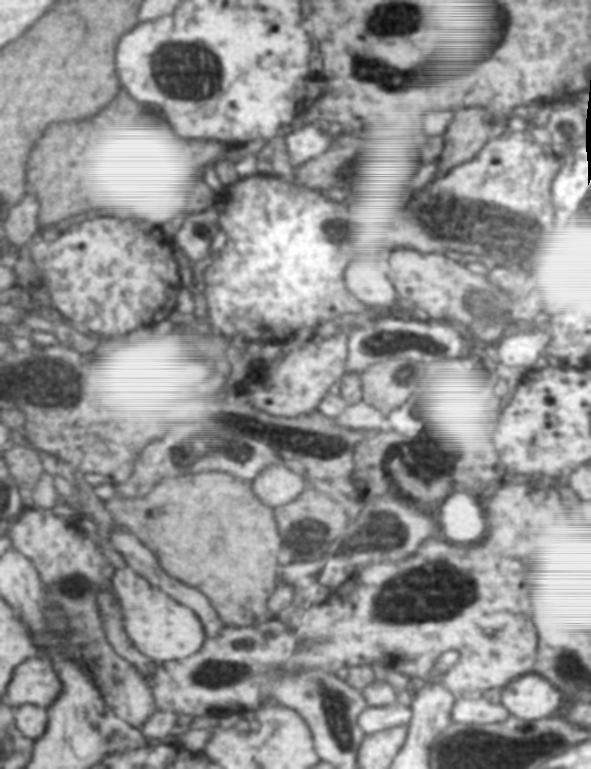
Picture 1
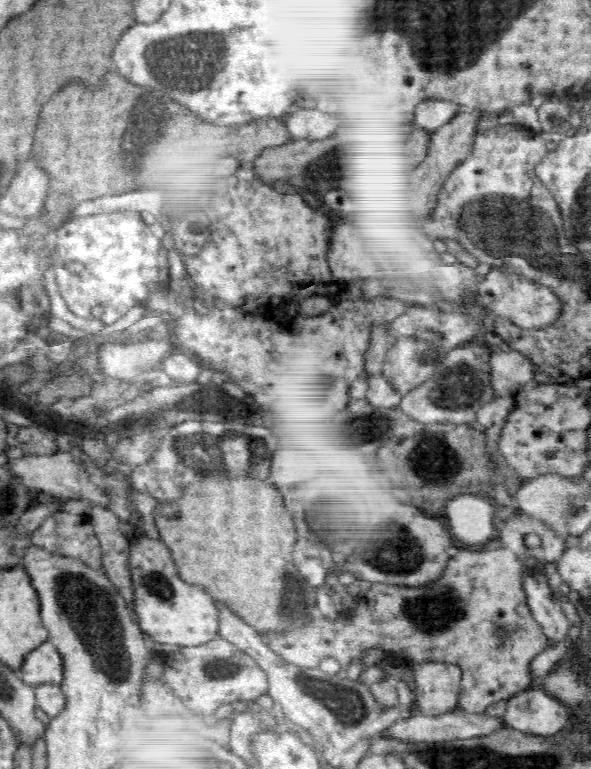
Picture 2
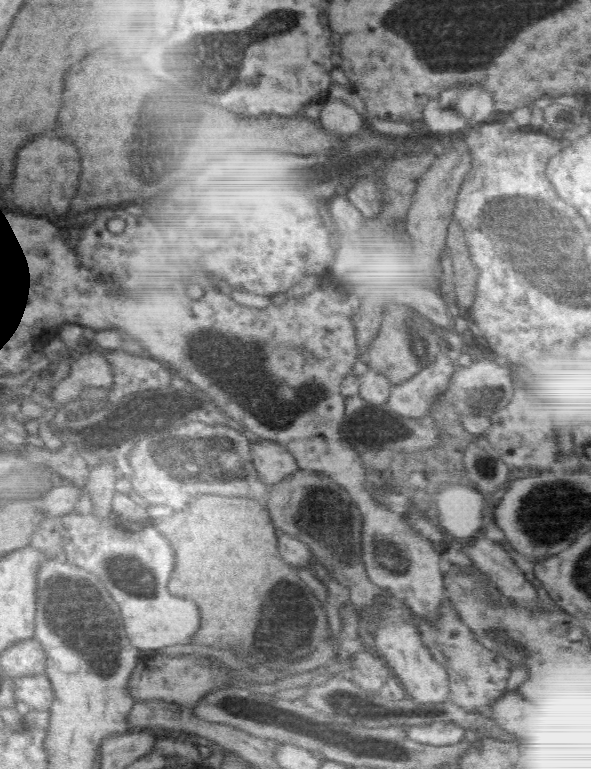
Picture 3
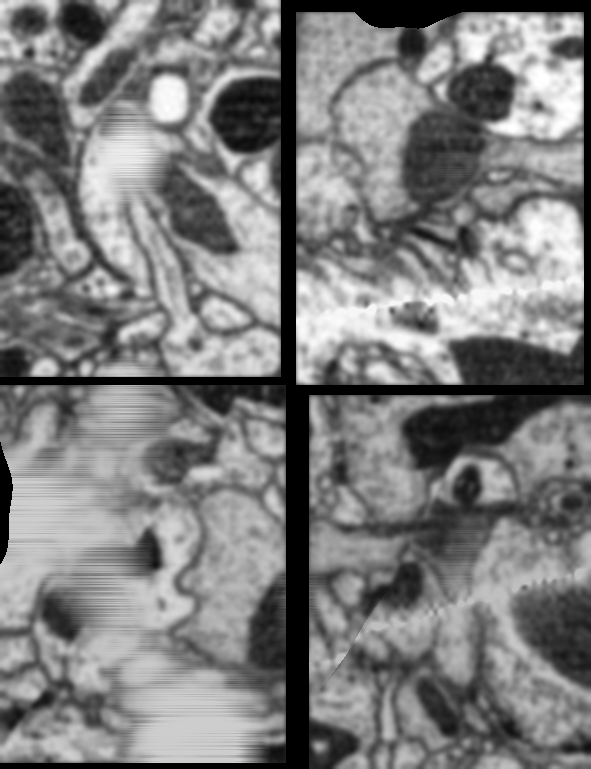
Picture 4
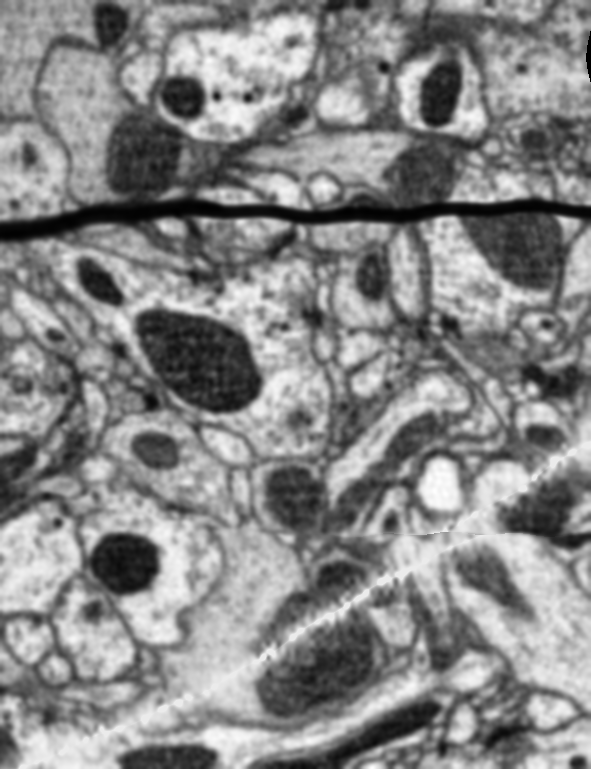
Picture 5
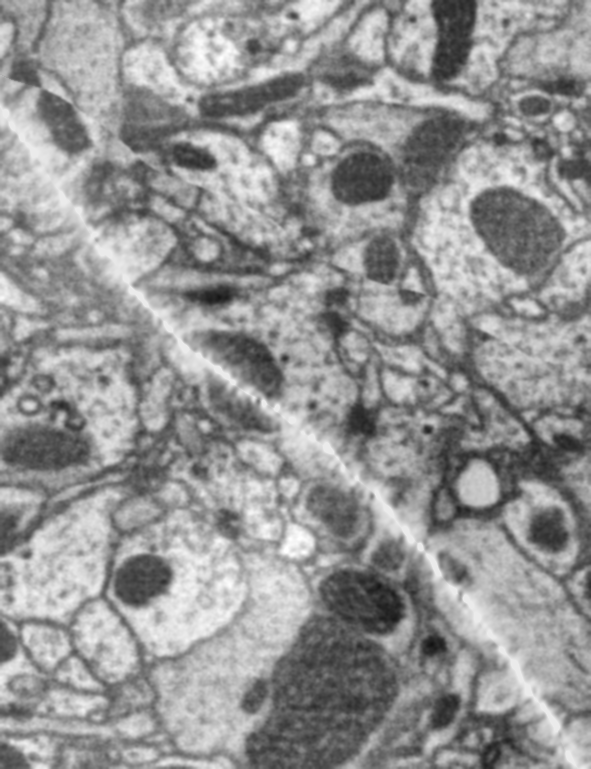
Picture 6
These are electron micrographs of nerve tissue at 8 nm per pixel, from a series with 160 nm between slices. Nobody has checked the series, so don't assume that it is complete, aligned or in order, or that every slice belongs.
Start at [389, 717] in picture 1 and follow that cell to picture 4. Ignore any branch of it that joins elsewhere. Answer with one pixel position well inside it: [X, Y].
[146, 330]

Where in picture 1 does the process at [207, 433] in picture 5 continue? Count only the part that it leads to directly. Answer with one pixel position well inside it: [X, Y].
[278, 485]

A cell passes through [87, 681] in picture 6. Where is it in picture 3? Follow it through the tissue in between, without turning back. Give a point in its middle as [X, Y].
[36, 692]

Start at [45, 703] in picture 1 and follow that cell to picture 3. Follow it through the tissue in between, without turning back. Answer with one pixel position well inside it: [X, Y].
[25, 659]

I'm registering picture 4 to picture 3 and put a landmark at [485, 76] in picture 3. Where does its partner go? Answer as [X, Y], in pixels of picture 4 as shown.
[495, 461]

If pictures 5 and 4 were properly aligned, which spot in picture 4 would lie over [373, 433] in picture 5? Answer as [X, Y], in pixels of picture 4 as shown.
[105, 41]

